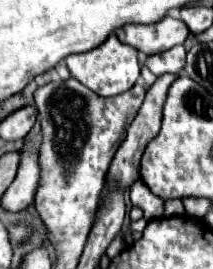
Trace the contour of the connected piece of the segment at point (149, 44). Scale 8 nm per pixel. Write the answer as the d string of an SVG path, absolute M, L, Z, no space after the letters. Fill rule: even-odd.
M165 16L159 24L127 24L121 30L117 30L117 36L123 44L129 44L137 48L143 54L159 54L163 50L169 50L177 44L183 44L189 36L189 30L181 20L175 20L171 16Z

